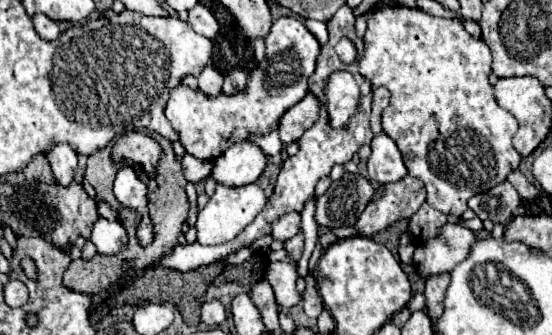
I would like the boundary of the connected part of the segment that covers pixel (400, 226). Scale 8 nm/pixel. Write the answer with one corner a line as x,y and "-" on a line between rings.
398,220
388,230
384,230
382,234
378,234
376,240
382,242
384,246
388,246
388,250
398,258
398,238
400,238
402,232
406,232
406,228
408,228
408,220

